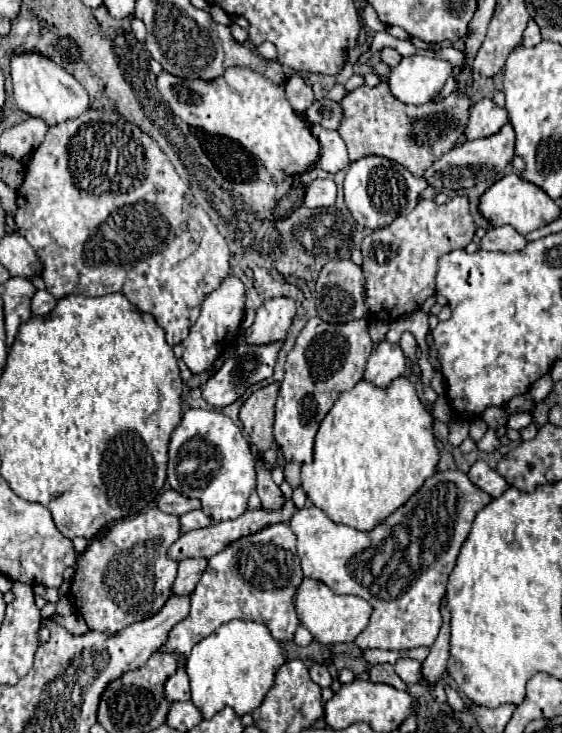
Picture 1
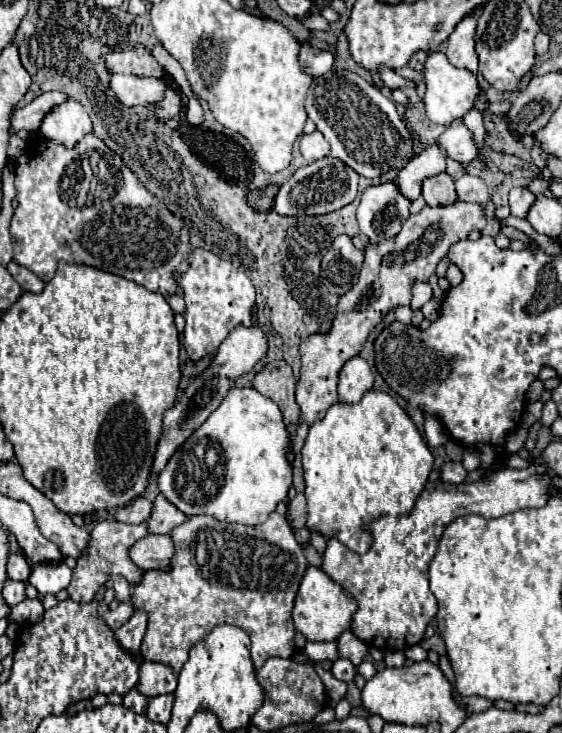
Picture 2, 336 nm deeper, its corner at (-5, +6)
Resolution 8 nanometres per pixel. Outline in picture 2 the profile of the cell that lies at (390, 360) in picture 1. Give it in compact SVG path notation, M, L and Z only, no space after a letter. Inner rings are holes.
M360 356L350 358L350 362L346 362L346 366L342 368L338 382L340 402L350 402L350 404L360 402L360 398L368 390L372 390L372 384L374 384L374 374L370 364Z

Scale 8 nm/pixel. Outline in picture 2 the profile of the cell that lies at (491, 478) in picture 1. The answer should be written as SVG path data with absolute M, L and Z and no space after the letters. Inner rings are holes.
M446 462L442 466L442 480L444 482L452 482L452 484L462 484L466 482L468 472L464 470L462 462Z

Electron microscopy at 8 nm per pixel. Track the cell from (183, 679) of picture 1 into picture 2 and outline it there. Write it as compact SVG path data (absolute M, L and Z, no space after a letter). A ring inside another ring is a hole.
M144 662L140 666L140 680L138 680L138 690L146 694L148 698L160 696L160 694L170 694L176 690L178 684L178 674L160 662Z

